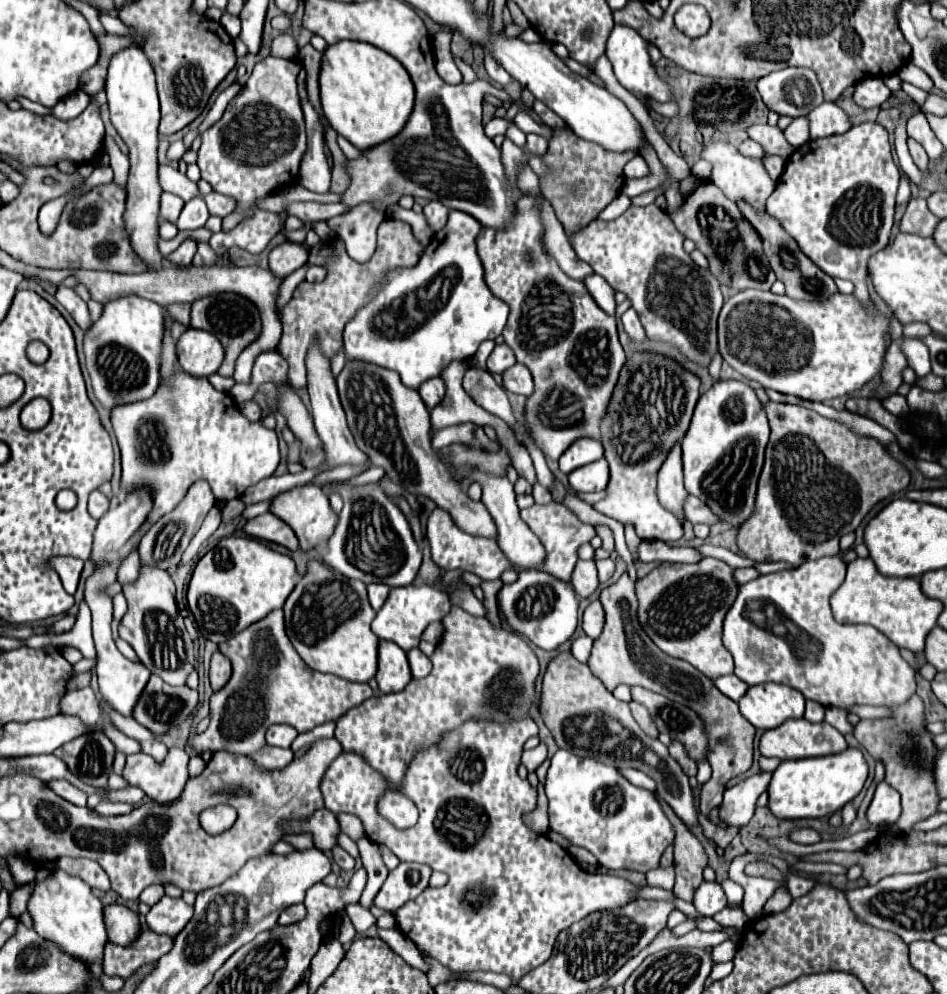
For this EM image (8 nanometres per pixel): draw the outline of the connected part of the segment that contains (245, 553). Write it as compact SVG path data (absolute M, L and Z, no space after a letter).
M221 539L199 559L187 589L187 605L199 633L213 643L223 643L273 609L281 609L295 587L295 575L295 563L289 555L273 551L257 539Z

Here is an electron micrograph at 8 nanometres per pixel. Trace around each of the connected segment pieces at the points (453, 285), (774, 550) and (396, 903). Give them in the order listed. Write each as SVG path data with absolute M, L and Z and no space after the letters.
M451 211L449 221L441 233L433 237L425 249L421 261L413 267L393 269L387 273L385 287L367 303L353 321L347 323L343 331L347 359L363 359L375 365L383 365L401 375L401 383L419 389L419 385L431 377L439 377L449 361L467 361L475 355L479 343L485 339L495 339L501 335L503 325L507 323L509 307L497 299L483 279L483 265L477 255L475 237L479 235L481 225L463 211Z
M765 403L771 425L771 439L765 451L765 465L757 485L755 509L737 529L737 547L751 561L785 561L793 567L811 559L839 553L839 539L859 527L863 517L881 499L895 495L909 485L907 469L897 463L889 451L875 439L859 437L845 425L825 419L815 411L799 405Z
M399 863L397 869L389 871L381 891L375 897L375 905L383 911L395 913L407 901L415 899L429 883L431 869L421 863Z

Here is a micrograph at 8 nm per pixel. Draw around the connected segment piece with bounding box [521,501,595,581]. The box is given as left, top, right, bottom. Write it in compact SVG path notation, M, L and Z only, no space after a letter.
M551 501L549 505L533 505L529 509L523 509L521 517L531 527L531 531L543 541L543 547L547 549L547 559L543 569L547 569L547 573L551 573L553 577L559 577L561 581L569 581L577 563L577 547L589 543L595 537L595 529L591 525L581 523L577 515L573 515L567 507L555 501Z

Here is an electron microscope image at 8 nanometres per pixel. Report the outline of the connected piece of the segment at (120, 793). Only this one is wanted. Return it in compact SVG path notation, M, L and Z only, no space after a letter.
M129 786L120 790L107 790L107 799L112 802L126 802L136 804L140 802L144 797L145 793L138 787Z

